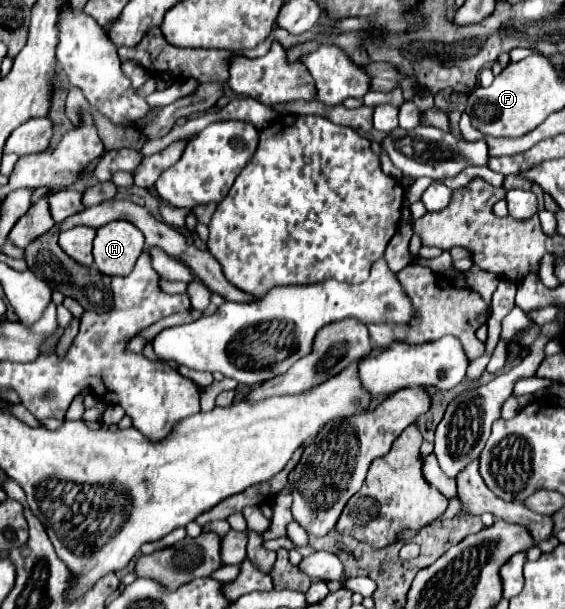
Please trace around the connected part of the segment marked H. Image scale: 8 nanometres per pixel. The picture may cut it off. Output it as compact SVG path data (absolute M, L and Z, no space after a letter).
M112 221L96 231L94 263L104 275L128 275L144 249L142 231L128 221Z

